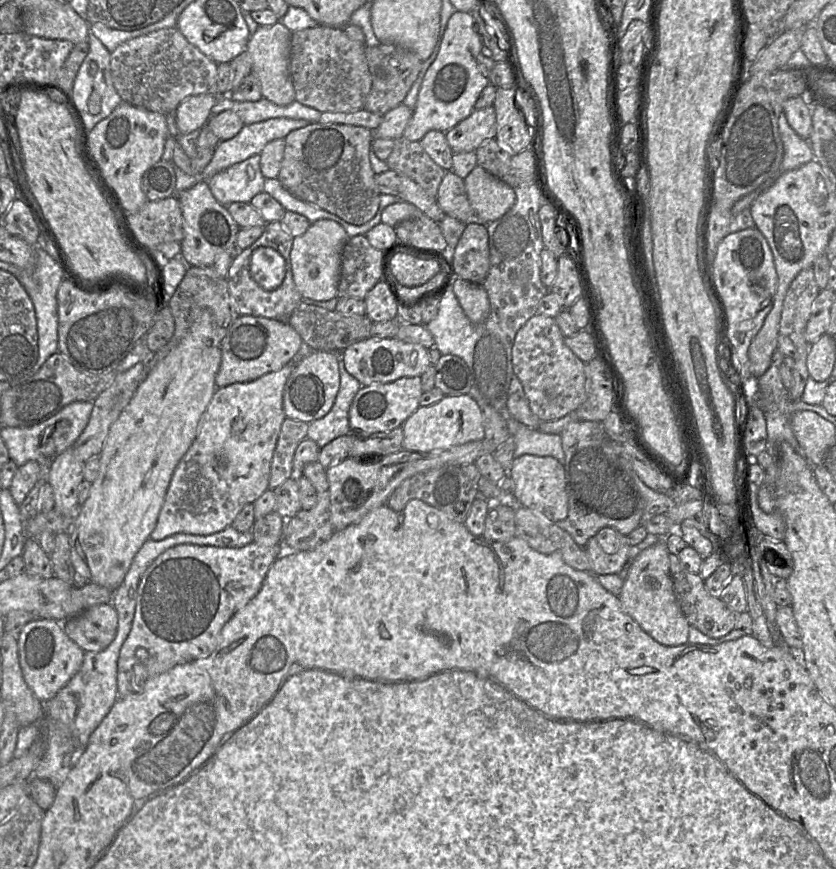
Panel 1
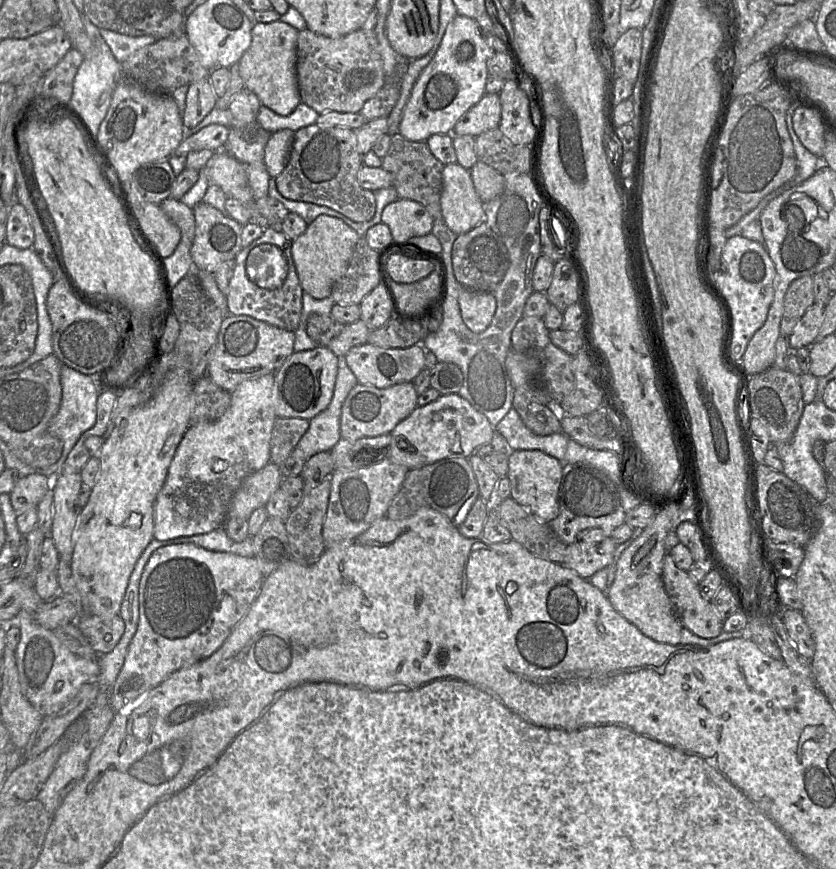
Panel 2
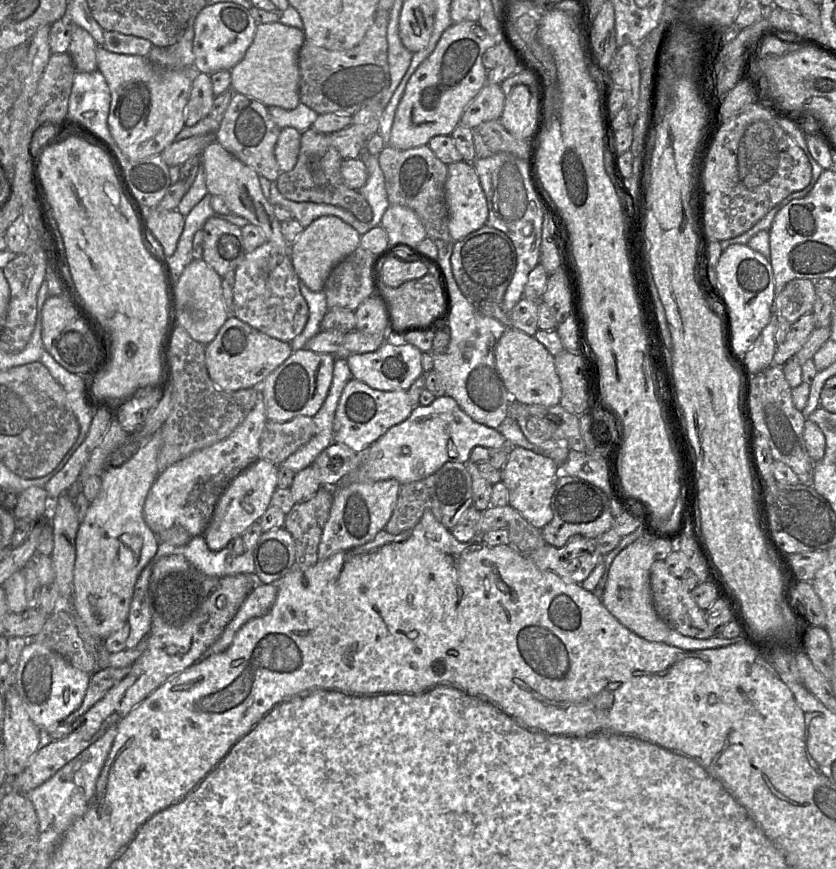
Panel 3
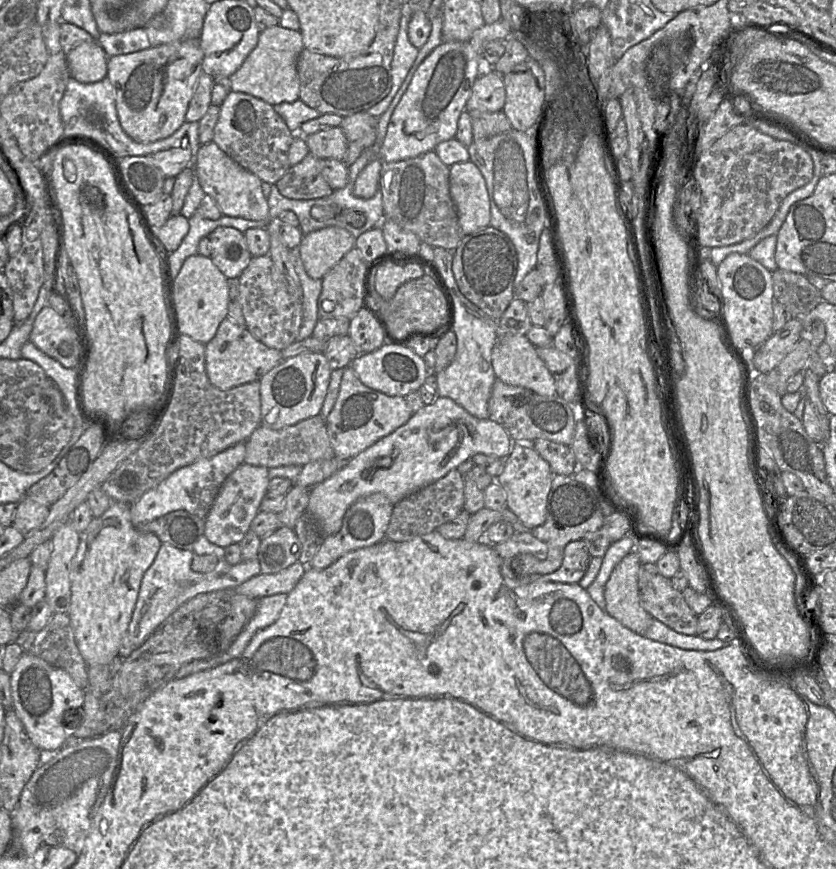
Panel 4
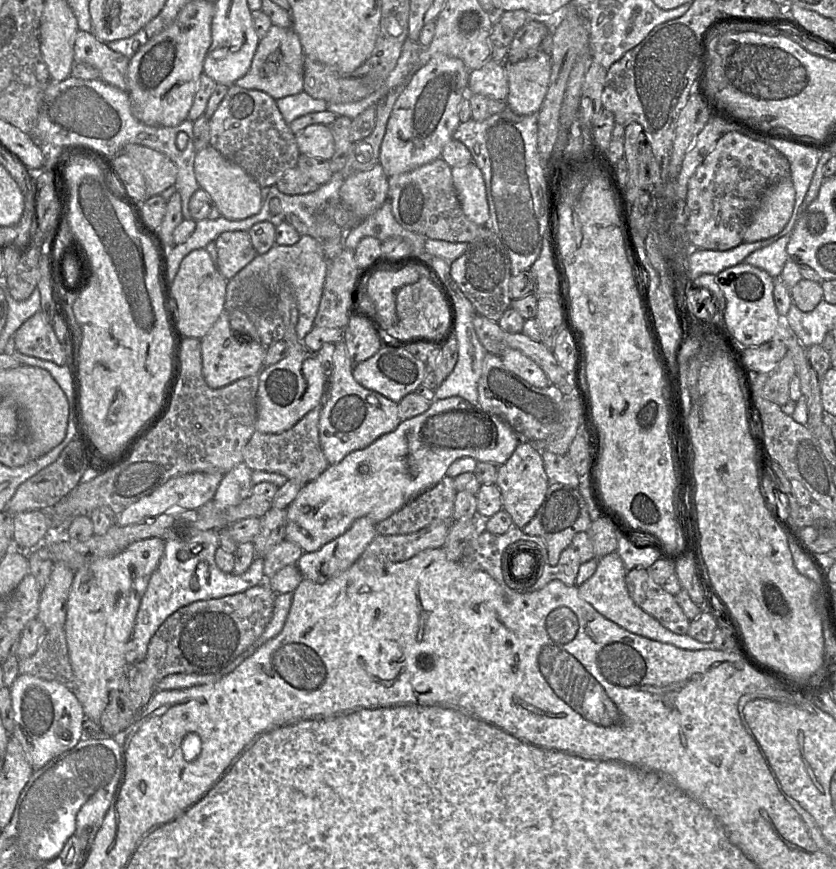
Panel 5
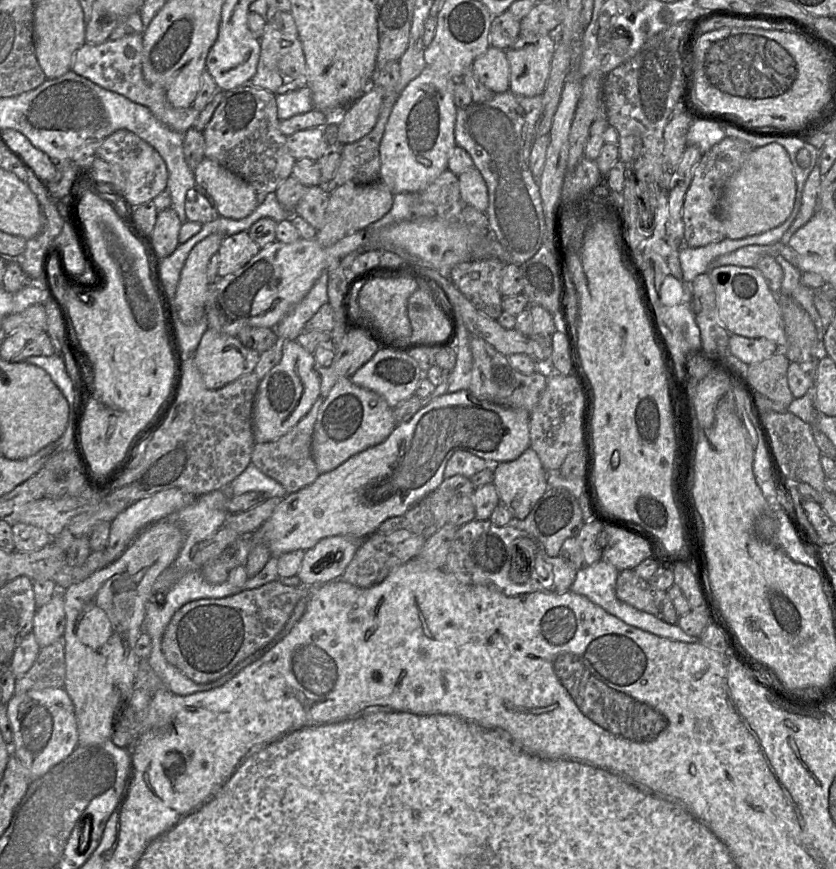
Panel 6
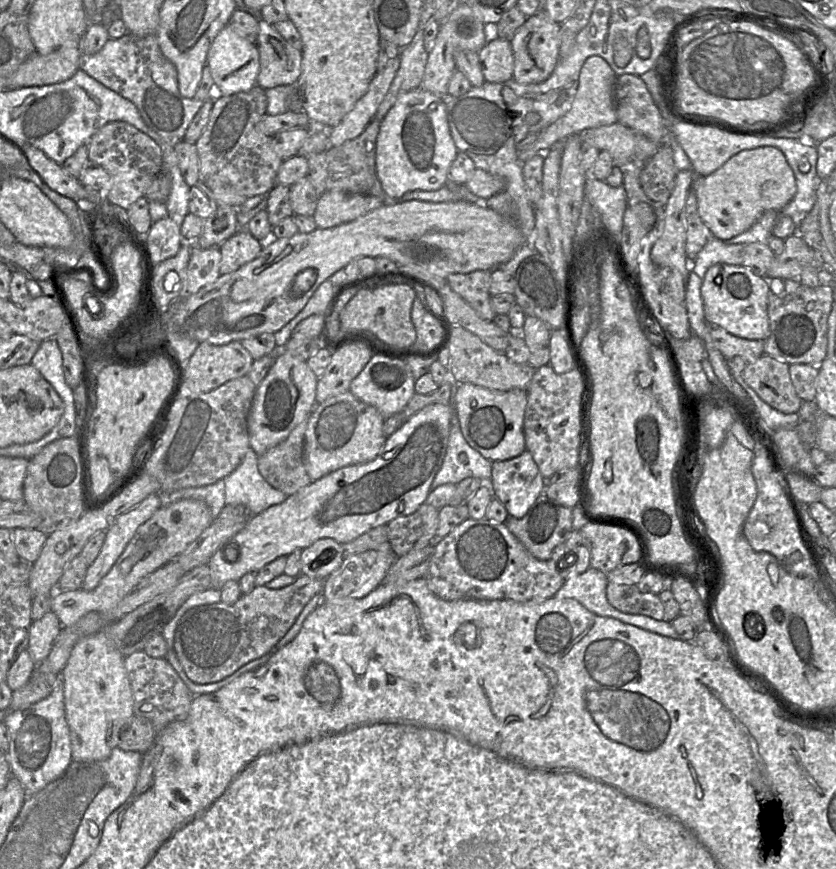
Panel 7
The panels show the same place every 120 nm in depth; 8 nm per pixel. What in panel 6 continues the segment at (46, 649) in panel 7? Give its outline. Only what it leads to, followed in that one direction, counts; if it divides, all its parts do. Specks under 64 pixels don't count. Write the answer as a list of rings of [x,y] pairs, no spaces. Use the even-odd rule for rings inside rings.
[[[58,588],[50,601],[37,608],[34,615],[32,632],[40,648],[63,639],[65,625],[64,590]]]

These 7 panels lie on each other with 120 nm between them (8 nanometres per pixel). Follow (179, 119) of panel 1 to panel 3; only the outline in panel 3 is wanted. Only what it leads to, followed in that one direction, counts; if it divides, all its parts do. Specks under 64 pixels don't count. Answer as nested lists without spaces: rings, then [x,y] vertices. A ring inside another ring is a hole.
[[[195,73],[189,101],[186,105],[185,126],[194,126],[207,117],[212,109],[214,98],[210,75]]]

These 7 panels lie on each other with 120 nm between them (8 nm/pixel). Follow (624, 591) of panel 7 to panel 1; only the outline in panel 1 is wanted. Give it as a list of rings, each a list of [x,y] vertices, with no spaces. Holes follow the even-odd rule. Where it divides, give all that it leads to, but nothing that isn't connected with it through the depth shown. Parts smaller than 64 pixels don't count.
[[[669,553],[669,564],[674,593],[689,625],[711,638],[728,634],[734,628],[737,613],[728,609],[719,597],[713,597],[707,592],[704,580],[698,573],[690,573],[683,569],[677,555]]]

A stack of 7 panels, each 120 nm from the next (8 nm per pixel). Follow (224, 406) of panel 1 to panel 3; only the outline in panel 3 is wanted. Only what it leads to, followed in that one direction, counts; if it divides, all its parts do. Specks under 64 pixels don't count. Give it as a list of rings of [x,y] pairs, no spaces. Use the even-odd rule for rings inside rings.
[[[262,395],[245,419],[225,439],[197,450],[159,473],[146,496],[143,517],[155,533],[180,525],[193,537],[203,535],[216,502],[238,474],[260,459],[260,439],[268,419]]]

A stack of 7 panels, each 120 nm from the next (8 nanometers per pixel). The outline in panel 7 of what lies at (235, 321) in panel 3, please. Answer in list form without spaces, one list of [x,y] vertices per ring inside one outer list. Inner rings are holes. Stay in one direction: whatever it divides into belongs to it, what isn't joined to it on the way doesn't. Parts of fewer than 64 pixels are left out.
[[[241,341],[224,345],[201,342],[183,365],[183,383],[188,379],[197,390],[210,392],[230,380],[247,375],[253,362]]]

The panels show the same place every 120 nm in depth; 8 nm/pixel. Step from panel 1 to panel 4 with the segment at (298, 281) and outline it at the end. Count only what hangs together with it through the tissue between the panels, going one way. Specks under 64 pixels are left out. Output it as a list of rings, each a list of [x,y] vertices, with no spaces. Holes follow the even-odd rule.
[[[328,226],[304,235],[298,250],[307,274],[313,279],[322,279],[355,247],[355,240],[352,233],[337,226]]]

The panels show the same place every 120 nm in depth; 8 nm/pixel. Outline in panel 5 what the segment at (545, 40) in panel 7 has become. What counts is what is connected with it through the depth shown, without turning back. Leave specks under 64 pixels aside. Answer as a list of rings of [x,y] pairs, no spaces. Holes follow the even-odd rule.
[[[539,48],[528,53],[527,58],[517,62],[502,62],[508,80],[507,106],[518,115],[537,114],[547,93],[550,74],[551,59],[548,50]]]

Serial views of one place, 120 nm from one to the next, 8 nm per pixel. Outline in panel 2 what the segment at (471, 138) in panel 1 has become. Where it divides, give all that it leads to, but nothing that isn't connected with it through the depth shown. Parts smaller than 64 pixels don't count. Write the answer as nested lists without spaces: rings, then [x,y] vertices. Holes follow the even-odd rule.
[[[485,93],[455,124],[452,136],[478,135],[498,128],[501,118],[499,94]]]

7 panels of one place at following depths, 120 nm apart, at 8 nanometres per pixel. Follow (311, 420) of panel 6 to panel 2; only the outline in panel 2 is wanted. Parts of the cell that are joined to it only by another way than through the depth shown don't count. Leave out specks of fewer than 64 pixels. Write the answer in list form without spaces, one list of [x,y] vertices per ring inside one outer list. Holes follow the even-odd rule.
[[[277,418],[271,435],[271,461],[281,466],[309,426],[310,420],[304,418]]]

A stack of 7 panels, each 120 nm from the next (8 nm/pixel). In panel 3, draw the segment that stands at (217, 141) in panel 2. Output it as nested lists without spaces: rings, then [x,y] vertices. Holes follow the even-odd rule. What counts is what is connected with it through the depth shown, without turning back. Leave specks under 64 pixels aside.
[[[216,133],[193,136],[180,141],[174,141],[160,155],[169,167],[181,166],[189,158],[200,156],[203,150],[214,141],[216,141]]]

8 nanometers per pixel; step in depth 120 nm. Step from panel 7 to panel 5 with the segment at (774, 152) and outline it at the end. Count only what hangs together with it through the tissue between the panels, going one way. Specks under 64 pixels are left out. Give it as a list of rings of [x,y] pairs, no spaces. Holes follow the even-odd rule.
[[[791,178],[769,187],[746,228],[743,242],[756,242],[780,233],[791,218],[794,203],[795,189]]]

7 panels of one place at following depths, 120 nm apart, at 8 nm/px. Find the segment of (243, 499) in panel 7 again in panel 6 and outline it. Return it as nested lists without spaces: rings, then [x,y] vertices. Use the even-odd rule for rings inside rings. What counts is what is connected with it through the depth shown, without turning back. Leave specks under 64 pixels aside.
[[[251,462],[230,485],[234,496],[239,496],[247,492],[260,492],[267,498],[285,498],[288,494],[283,485],[262,473]]]

